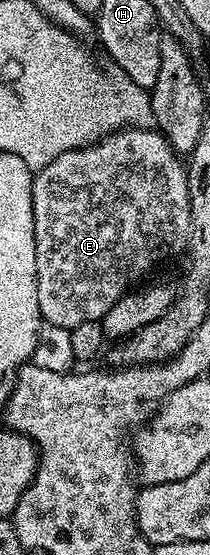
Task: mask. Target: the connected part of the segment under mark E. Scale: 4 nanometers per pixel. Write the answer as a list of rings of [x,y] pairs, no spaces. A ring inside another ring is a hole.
[[[124,127],[116,133],[108,133],[99,138],[93,145],[83,149],[70,149],[65,155],[57,155],[53,163],[34,174],[31,183],[31,198],[33,199],[33,231],[35,232],[35,266],[37,267],[37,303],[39,316],[48,325],[56,325],[70,330],[81,323],[90,321],[102,322],[103,316],[117,303],[117,299],[124,297],[136,283],[142,282],[147,272],[158,261],[166,257],[182,254],[187,248],[187,240],[191,234],[191,216],[189,215],[189,183],[187,171],[180,154],[172,149],[170,143],[163,138],[163,134],[154,128],[140,129],[138,127]]]

